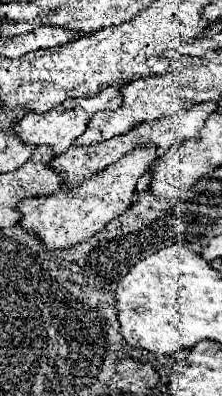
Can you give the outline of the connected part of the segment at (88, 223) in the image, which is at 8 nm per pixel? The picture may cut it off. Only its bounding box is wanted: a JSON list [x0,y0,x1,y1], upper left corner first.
[18,145,156,249]

